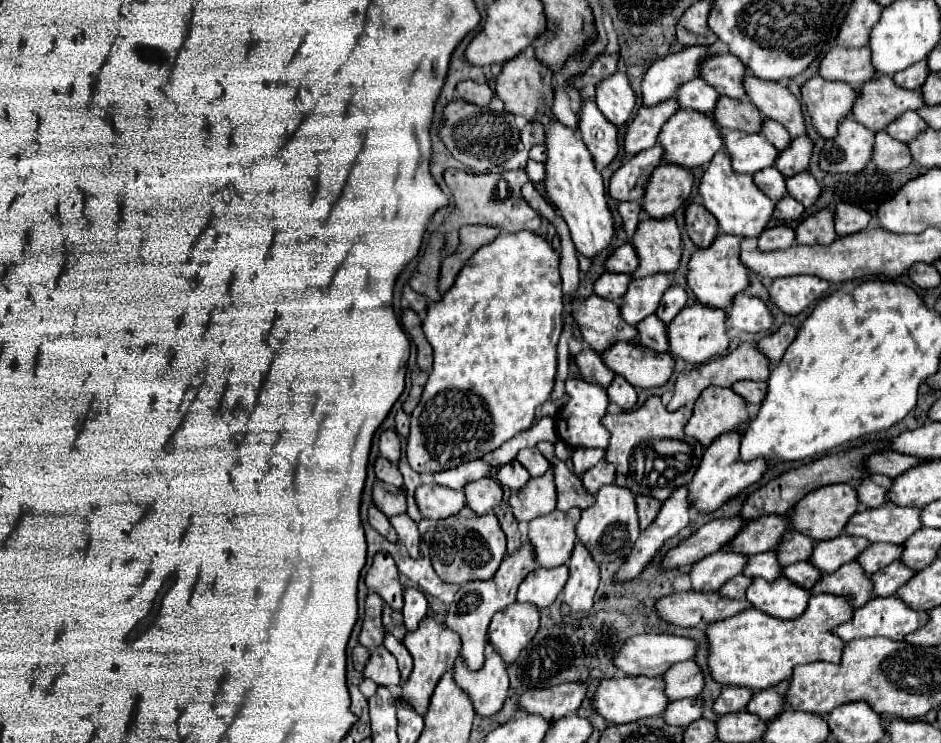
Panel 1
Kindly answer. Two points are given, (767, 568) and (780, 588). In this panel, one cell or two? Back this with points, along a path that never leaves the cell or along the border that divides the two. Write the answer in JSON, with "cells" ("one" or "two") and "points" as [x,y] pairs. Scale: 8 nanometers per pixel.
{"cells":"two","points":[[752,578],[759,576],[771,582],[775,579],[781,578],[782,576]]}

